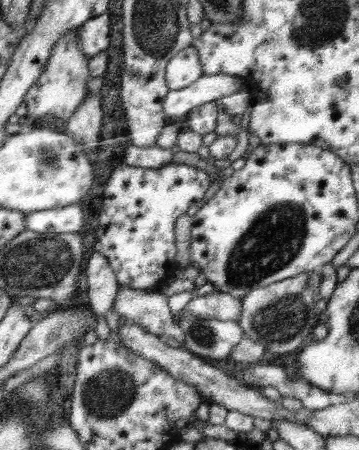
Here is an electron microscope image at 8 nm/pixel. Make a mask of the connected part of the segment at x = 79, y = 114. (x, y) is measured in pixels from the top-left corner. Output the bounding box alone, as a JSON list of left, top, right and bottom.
[66,93,103,151]

